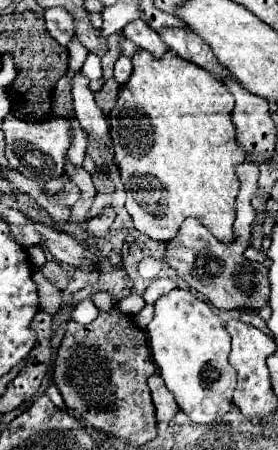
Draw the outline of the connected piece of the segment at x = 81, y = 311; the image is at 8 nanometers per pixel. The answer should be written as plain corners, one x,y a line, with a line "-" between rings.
84,299
72,309
72,319
78,323
92,323
98,317
98,309
90,299

